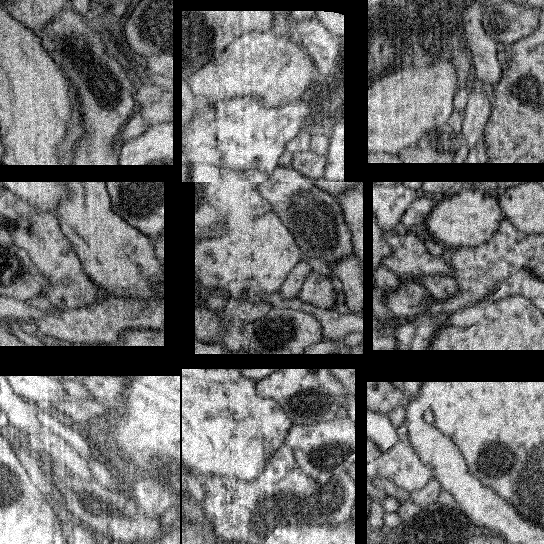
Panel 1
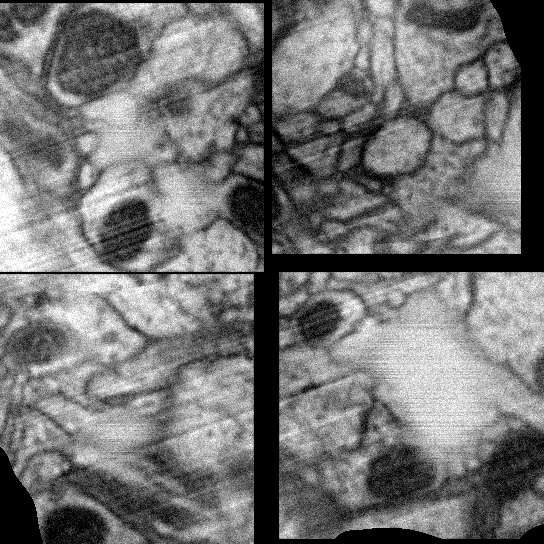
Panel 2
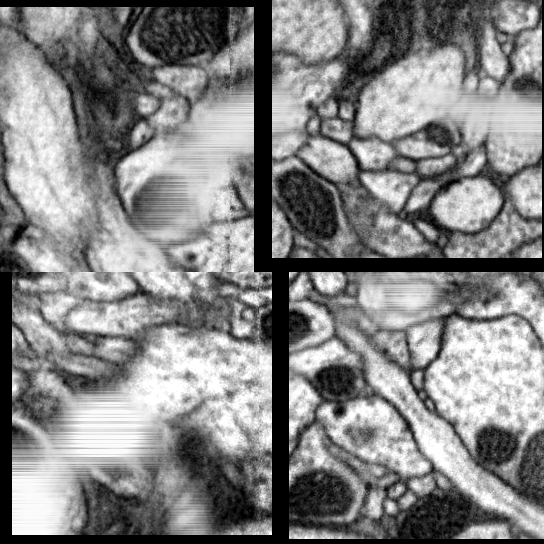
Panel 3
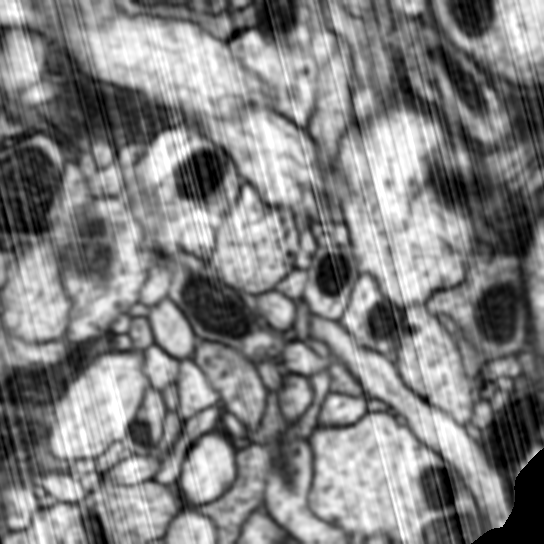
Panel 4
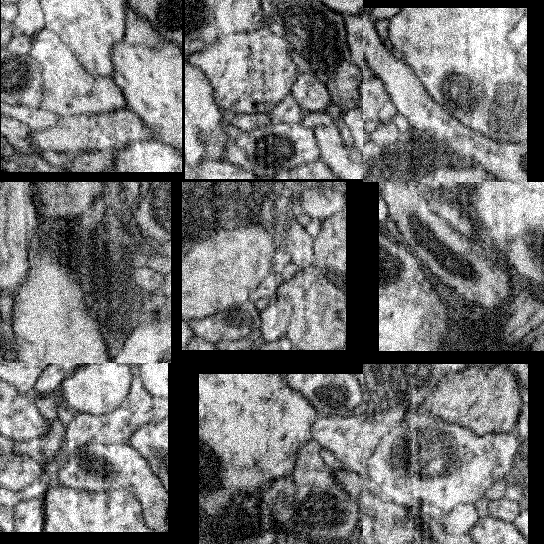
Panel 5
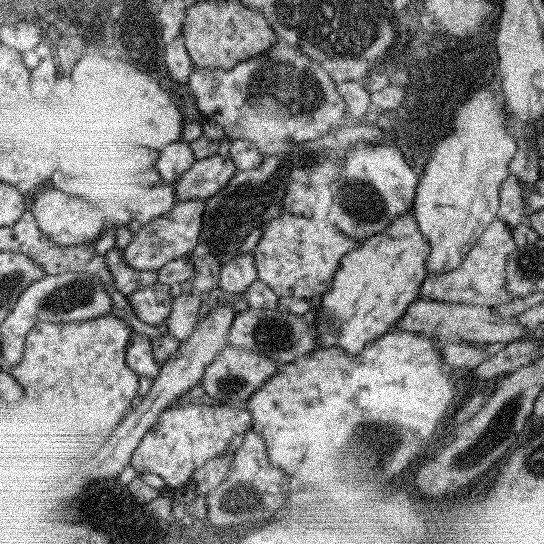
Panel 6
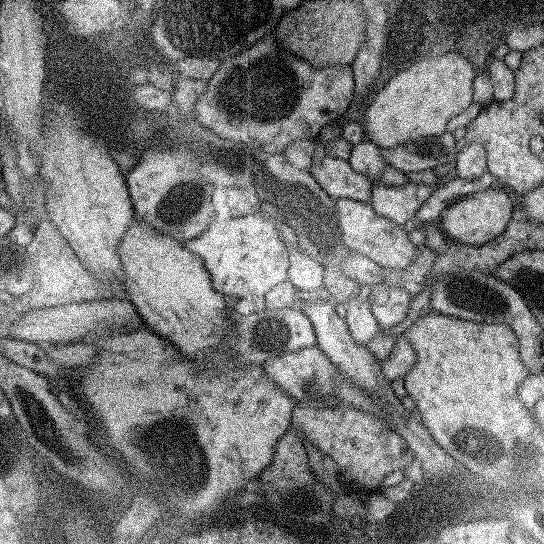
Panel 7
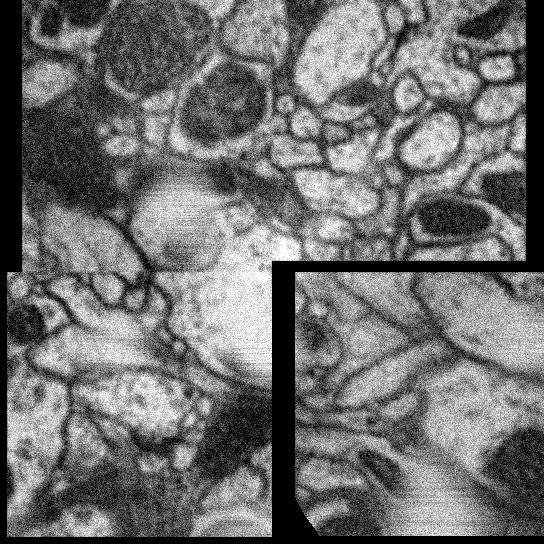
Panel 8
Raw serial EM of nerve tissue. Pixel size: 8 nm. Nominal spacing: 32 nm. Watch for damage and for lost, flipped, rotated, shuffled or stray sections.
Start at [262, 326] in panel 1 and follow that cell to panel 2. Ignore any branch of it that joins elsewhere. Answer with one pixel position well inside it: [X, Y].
[329, 316]

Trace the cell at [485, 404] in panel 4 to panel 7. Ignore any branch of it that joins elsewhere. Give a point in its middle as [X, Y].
[397, 495]

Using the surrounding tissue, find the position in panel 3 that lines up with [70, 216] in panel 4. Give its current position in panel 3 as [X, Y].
[208, 75]

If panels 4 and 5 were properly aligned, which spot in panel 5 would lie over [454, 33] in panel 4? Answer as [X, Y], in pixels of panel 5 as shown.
[402, 249]

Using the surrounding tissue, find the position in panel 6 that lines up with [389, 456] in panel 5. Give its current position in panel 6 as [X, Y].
[319, 93]

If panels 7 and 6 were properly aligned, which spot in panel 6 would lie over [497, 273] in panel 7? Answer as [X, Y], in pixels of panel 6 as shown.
[46, 273]

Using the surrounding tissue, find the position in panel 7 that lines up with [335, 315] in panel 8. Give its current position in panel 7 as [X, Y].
[36, 247]

